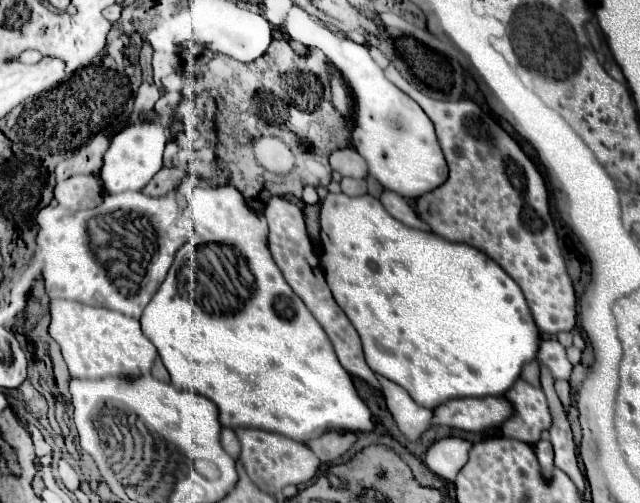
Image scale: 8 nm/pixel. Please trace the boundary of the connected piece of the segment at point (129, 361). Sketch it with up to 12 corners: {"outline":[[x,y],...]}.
{"outline":[[50,300],[72,378],[148,374],[154,344],[108,308]]}

